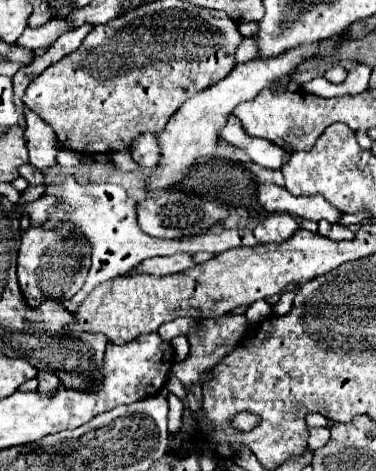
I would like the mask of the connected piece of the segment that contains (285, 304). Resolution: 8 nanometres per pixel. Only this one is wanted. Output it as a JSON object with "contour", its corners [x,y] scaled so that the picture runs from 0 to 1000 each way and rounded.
{"contour":[[[795,607],[785,616],[774,616],[774,620],[753,620],[742,641],[726,650],[726,667],[763,667],[774,658],[774,650],[779,650],[779,633],[785,633],[790,616],[795,616]]]}

